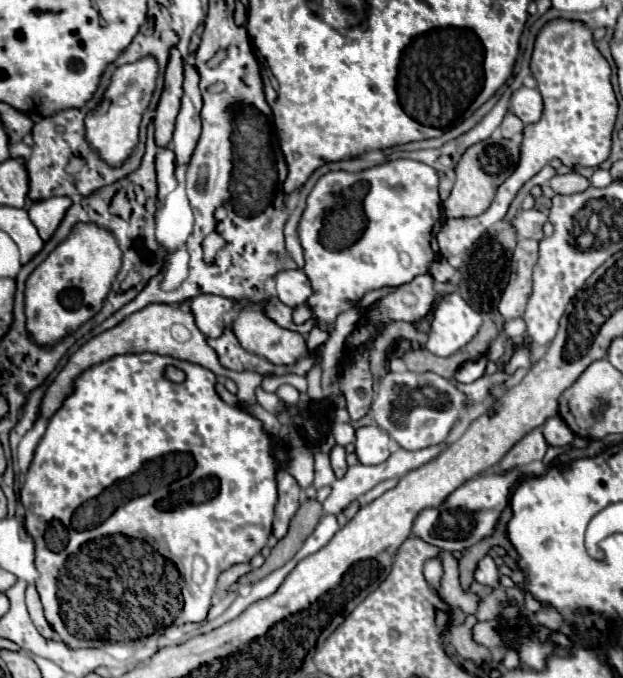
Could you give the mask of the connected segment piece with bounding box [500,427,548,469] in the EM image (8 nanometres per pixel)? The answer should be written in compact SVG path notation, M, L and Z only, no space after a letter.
M536 427L536 429L532 429L528 435L524 435L524 437L506 453L506 457L504 457L502 463L500 463L500 469L512 469L512 467L524 469L524 467L526 467L528 463L532 463L532 461L542 461L542 457L546 455L546 449L548 449L548 443L544 441L542 427Z

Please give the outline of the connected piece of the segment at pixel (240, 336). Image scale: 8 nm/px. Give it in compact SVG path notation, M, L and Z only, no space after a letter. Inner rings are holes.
M254 305L242 307L238 317L232 321L230 329L234 331L236 339L240 341L240 345L246 351L260 355L274 365L294 365L298 361L298 357L304 353L304 337L300 333L282 329L280 325L276 325L272 319L266 317L266 311L262 307L258 307L258 309Z

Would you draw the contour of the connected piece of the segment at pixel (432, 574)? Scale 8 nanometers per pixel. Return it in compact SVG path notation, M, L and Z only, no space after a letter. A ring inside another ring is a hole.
M430 559L430 561L426 561L426 565L424 565L424 577L426 577L430 589L436 589L436 591L440 589L440 579L442 579L442 575L444 575L444 569L442 569L440 559Z

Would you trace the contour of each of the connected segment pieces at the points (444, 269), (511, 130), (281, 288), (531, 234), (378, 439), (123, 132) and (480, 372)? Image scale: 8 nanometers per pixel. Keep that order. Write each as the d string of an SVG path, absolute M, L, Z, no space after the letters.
M438 259L438 261L434 261L432 267L430 267L430 275L432 275L432 279L438 281L438 283L448 281L448 279L452 277L452 273L454 273L454 269L448 265L446 259Z
M508 113L508 115L504 117L500 129L502 129L502 137L508 137L508 139L510 139L514 133L522 133L524 123L522 123L514 113Z
M300 269L280 271L276 273L274 279L276 279L276 289L278 289L278 299L288 307L298 307L306 303L308 297L312 295L310 281Z
M530 209L530 211L522 211L520 217L514 221L514 227L518 231L518 237L528 237L528 239L536 239L540 241L544 237L542 233L542 225L548 221L546 211L538 211L538 209Z
M366 425L366 427L358 427L356 429L356 457L362 465L378 465L384 463L390 455L388 449L390 437L388 433L384 433L384 429L376 427L376 425Z
M144 57L136 63L122 65L114 71L112 81L100 101L100 105L90 111L84 119L86 127L86 141L100 153L100 159L106 165L122 165L132 153L138 143L138 127L142 121L142 113L146 111L158 77L158 63L154 57Z
M479 359L474 362L468 361L456 371L454 379L460 381L460 383L471 383L484 375L486 365L487 359Z

